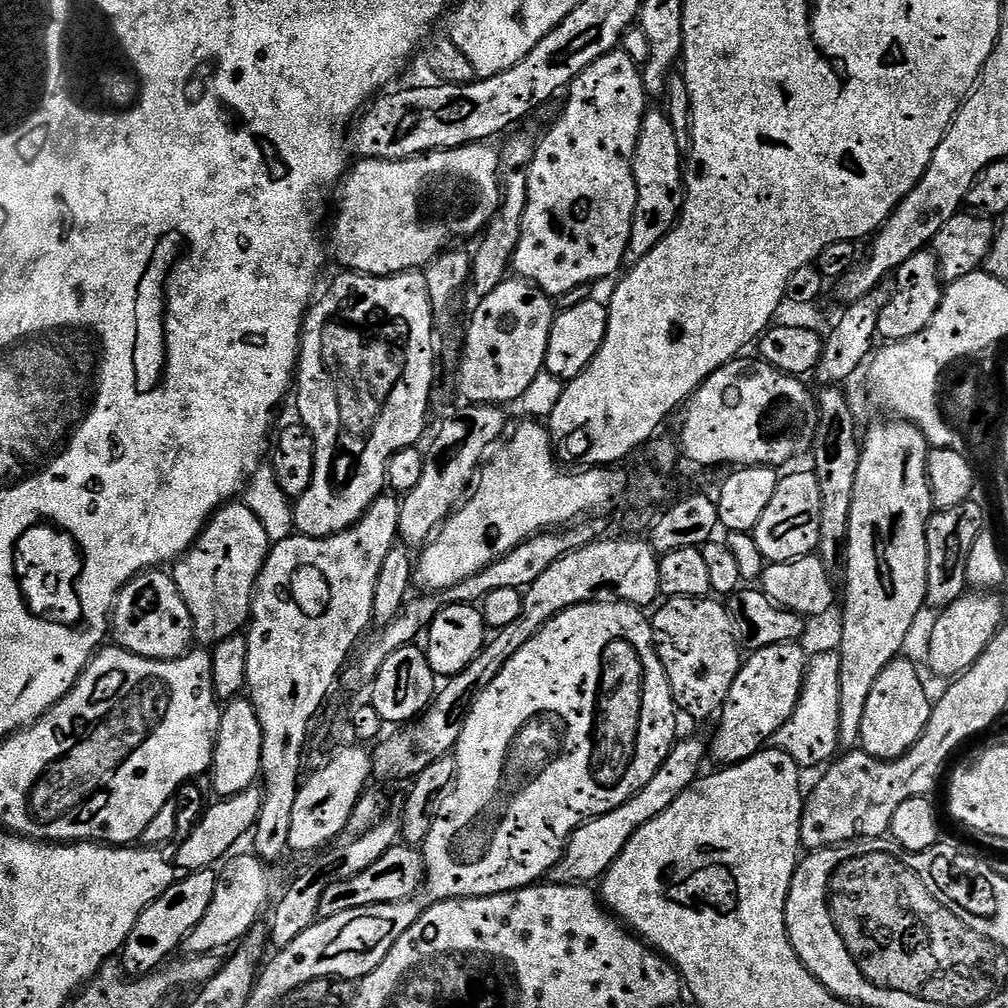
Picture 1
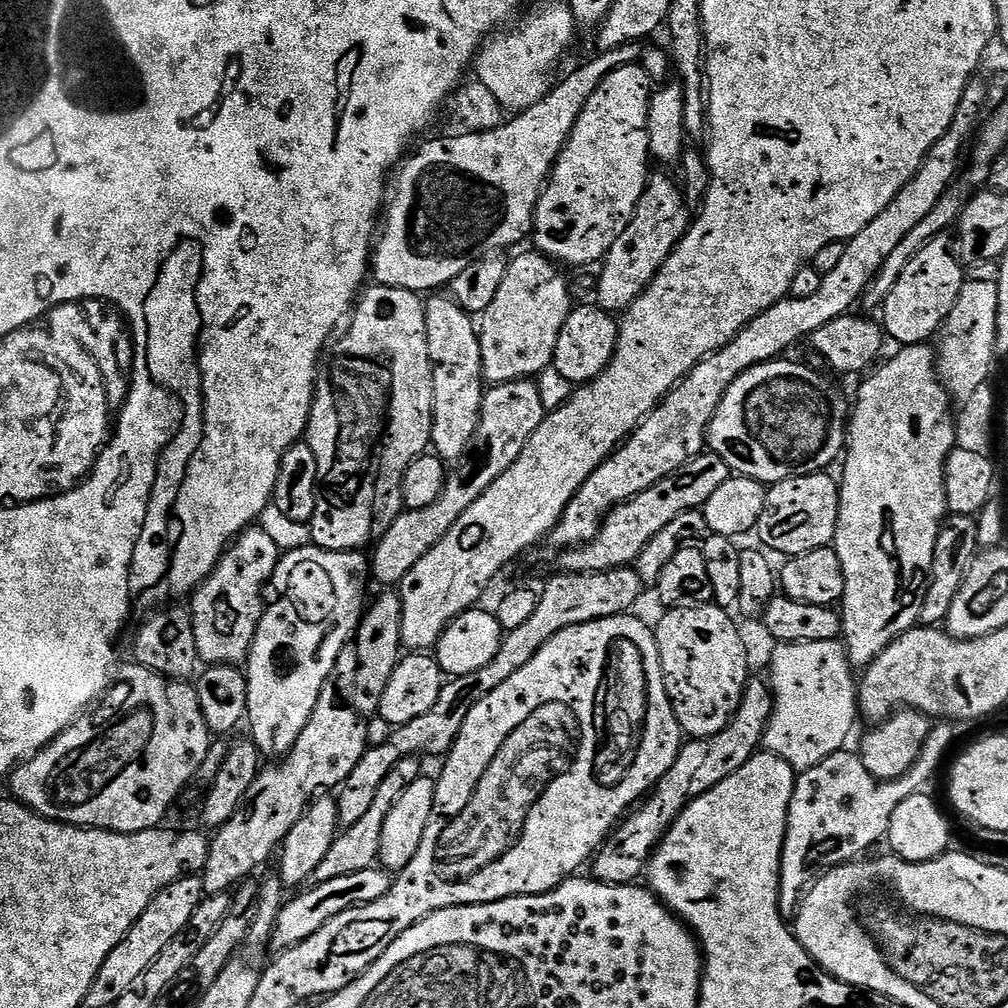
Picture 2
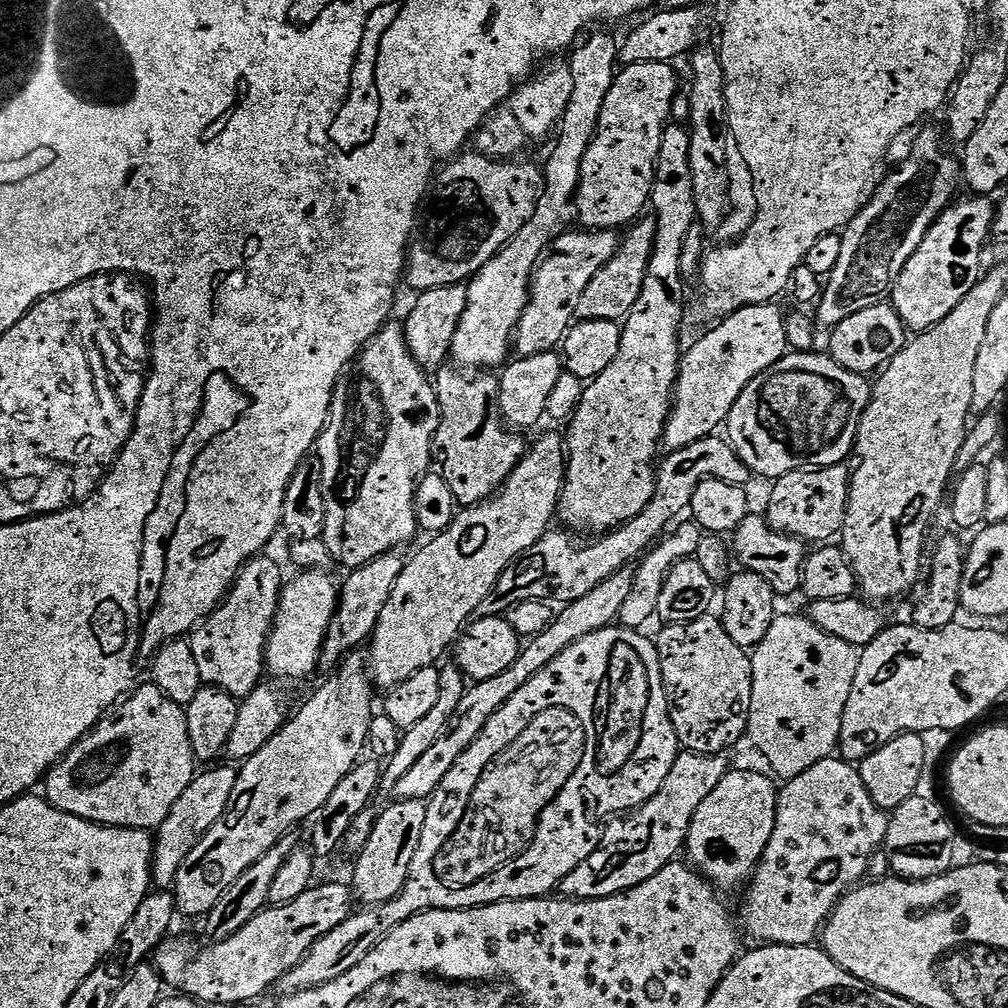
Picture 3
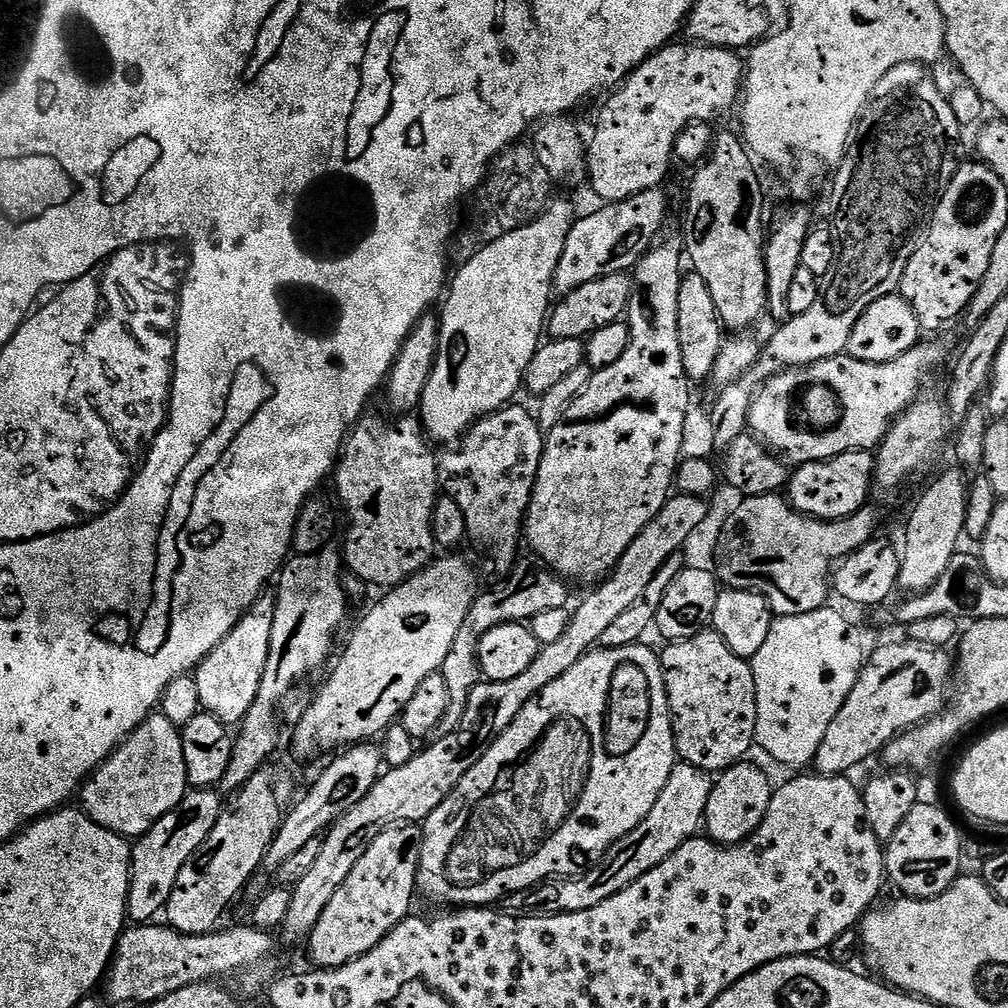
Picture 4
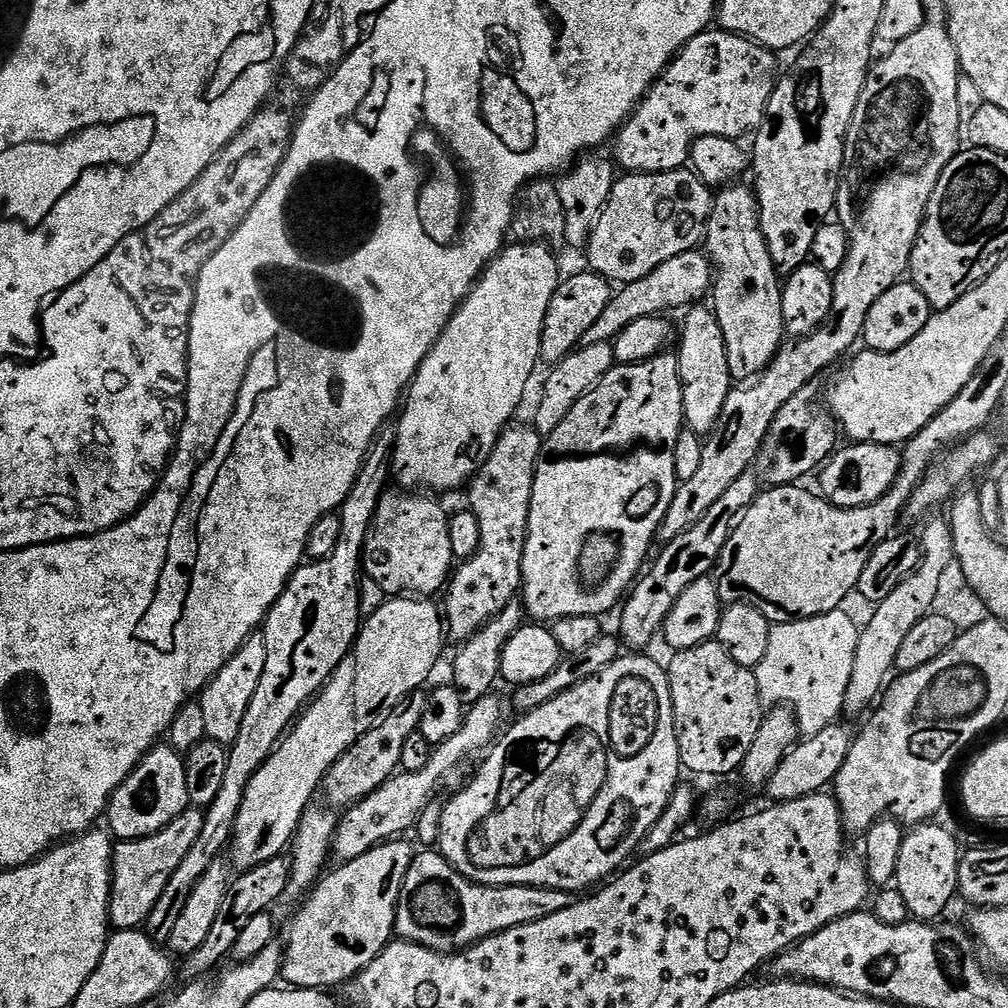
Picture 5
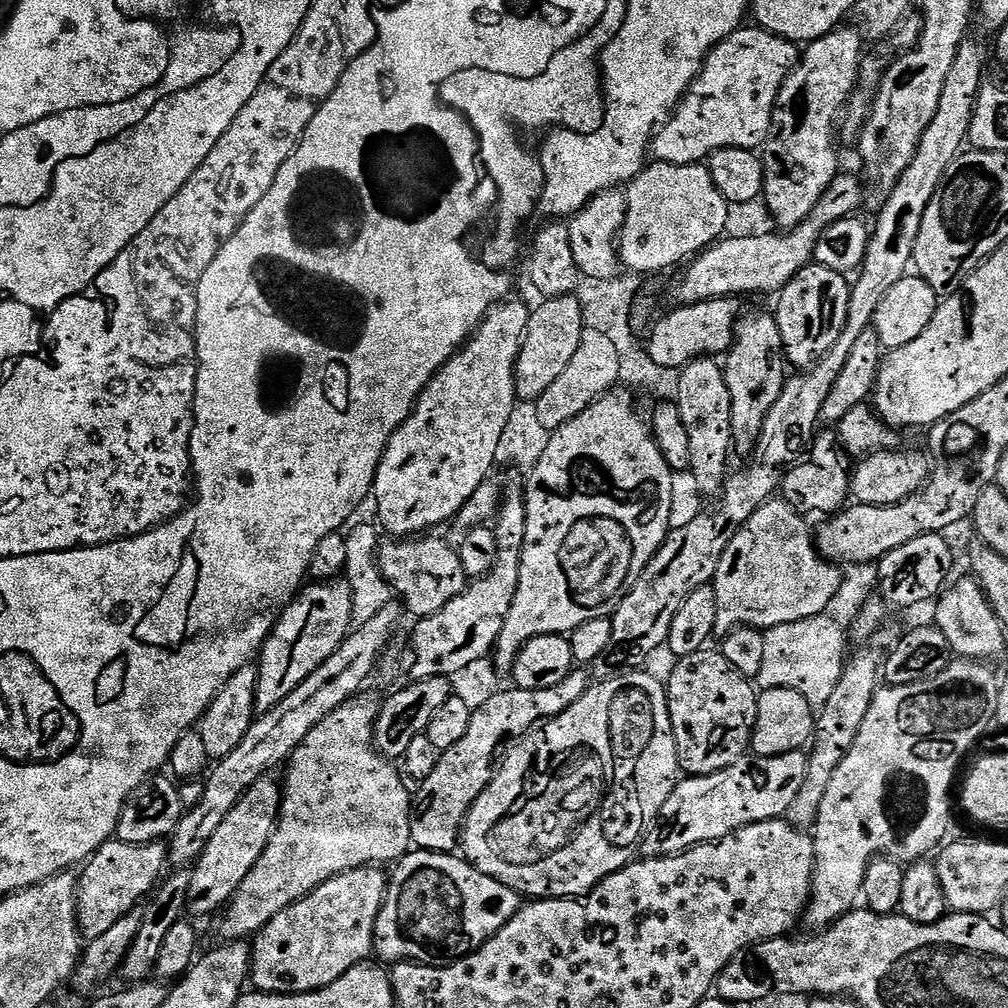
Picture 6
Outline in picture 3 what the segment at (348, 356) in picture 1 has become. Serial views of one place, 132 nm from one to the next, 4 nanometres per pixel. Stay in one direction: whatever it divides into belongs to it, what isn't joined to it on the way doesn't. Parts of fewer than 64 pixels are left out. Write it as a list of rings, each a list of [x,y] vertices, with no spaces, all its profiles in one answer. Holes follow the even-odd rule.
[[[389,322],[340,377],[332,396],[328,424],[316,441],[315,455],[322,462],[322,490],[326,506],[325,546],[337,565],[358,569],[376,558],[400,550],[418,536],[416,485],[433,467],[432,443],[440,425],[440,403],[429,373],[423,372],[406,346],[403,327]]]

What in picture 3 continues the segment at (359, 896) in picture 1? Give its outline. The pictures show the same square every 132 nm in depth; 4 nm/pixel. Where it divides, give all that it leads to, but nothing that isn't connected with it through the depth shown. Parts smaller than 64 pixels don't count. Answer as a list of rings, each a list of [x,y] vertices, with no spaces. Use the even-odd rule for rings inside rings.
[[[347,883],[344,884],[320,884],[307,888],[294,902],[269,906],[258,913],[238,934],[234,934],[225,940],[216,940],[213,948],[204,948],[196,952],[196,948],[188,940],[175,940],[169,938],[156,949],[154,953],[154,967],[160,974],[161,980],[169,989],[179,990],[185,996],[195,998],[201,1005],[204,1004],[244,1004],[247,1000],[256,1000],[267,988],[275,989],[280,980],[330,930],[334,930],[342,922],[346,922],[354,911],[354,892]]]

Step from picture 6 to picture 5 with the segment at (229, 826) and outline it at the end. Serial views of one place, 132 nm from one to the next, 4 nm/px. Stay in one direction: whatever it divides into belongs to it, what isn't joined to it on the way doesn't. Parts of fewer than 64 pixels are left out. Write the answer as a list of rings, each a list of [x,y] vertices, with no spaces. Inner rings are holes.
[[[388,598],[381,608],[374,610],[374,614],[363,621],[356,643],[332,671],[328,683],[301,711],[284,739],[269,754],[254,778],[250,778],[230,841],[231,867],[236,867],[237,873],[248,872],[254,866],[262,866],[262,862],[270,862],[281,855],[291,845],[296,829],[300,826],[300,819],[313,803],[312,795],[321,791],[324,777],[334,766],[334,762],[338,762],[340,755],[350,750],[350,746],[354,746],[354,742],[358,742],[362,734],[374,730],[374,726],[386,719],[390,710],[398,706],[398,702],[425,687],[423,684],[435,670],[436,663],[440,660],[440,651],[446,645],[444,617],[441,609],[437,605],[435,608],[432,603],[428,598]]]

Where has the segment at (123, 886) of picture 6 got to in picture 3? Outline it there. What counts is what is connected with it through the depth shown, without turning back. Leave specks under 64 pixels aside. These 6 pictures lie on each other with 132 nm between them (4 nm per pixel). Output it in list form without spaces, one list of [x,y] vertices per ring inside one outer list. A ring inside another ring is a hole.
[[[212,766],[209,772],[201,771],[199,775],[192,781],[192,785],[182,794],[182,798],[178,798],[178,802],[174,802],[174,806],[170,810],[170,814],[160,824],[158,831],[154,836],[154,849],[152,852],[152,882],[157,889],[168,890],[175,885],[176,875],[182,866],[182,862],[186,862],[186,858],[190,854],[190,850],[194,850],[194,846],[198,846],[198,842],[210,831],[214,826],[214,822],[218,822],[218,818],[222,818],[222,814],[232,803],[232,795],[234,794],[234,786],[236,785],[237,769],[233,768],[216,768],[220,766]]]

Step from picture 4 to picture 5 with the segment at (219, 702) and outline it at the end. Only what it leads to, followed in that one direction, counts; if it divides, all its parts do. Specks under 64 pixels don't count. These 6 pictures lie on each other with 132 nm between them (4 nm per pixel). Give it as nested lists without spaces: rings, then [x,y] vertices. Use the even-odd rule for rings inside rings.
[[[254,634],[236,651],[230,662],[218,670],[218,674],[198,697],[202,715],[206,718],[207,739],[231,746],[234,738],[238,738],[238,730],[242,730],[242,718],[246,718],[246,710],[250,710],[250,698],[254,698],[254,690],[258,690],[262,670],[266,670],[266,642],[263,635]]]

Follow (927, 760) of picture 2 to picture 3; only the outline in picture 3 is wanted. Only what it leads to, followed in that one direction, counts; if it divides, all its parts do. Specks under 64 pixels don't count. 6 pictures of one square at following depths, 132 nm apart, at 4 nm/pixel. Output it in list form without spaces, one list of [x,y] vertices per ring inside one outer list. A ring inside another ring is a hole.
[[[829,758],[818,762],[814,766],[810,766],[810,770],[806,770],[802,774],[798,774],[792,780],[787,781],[778,792],[776,801],[776,825],[774,826],[774,834],[770,838],[770,842],[764,851],[764,857],[760,860],[759,867],[756,868],[754,879],[747,885],[748,901],[744,904],[744,916],[748,919],[748,932],[756,939],[756,942],[767,942],[770,944],[781,944],[782,946],[794,946],[795,948],[803,948],[811,945],[812,940],[821,935],[822,929],[828,922],[832,911],[836,909],[836,905],[840,900],[857,887],[865,879],[864,876],[868,872],[868,863],[872,860],[872,855],[883,849],[884,839],[888,833],[889,813],[883,808],[879,808],[874,802],[874,798],[870,798],[870,790],[866,790],[866,782],[862,782],[859,767],[855,763],[849,762],[843,758]]]

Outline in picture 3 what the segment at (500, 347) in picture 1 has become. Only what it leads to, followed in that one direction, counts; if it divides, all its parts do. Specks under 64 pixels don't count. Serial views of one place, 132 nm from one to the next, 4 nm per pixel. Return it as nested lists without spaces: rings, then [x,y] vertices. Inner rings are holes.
[[[612,230],[565,231],[556,237],[554,251],[541,259],[532,278],[528,294],[528,309],[516,328],[514,348],[520,356],[533,356],[557,351],[563,345],[568,329],[577,319],[578,298],[586,286],[614,258],[620,249],[621,237]]]

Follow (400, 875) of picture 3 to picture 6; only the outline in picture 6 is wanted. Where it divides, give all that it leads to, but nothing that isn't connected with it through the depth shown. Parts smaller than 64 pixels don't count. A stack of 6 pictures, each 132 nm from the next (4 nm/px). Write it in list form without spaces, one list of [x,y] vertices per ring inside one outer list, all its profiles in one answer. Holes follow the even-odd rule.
[[[376,866],[352,868],[348,872],[343,872],[334,878],[330,878],[330,882],[318,886],[309,896],[303,896],[298,902],[294,902],[289,908],[282,910],[282,914],[274,914],[274,918],[270,918],[270,922],[267,926],[264,927],[261,932],[256,933],[250,944],[252,950],[252,971],[250,973],[251,987],[255,989],[255,991],[270,992],[274,996],[297,996],[303,992],[317,992],[320,988],[328,988],[330,982],[334,982],[342,974],[346,974],[346,970],[350,970],[355,964],[367,961],[374,952],[378,914],[380,913],[381,906],[384,905],[384,893],[388,890],[388,880],[386,876],[383,876],[380,872],[383,871]]]

